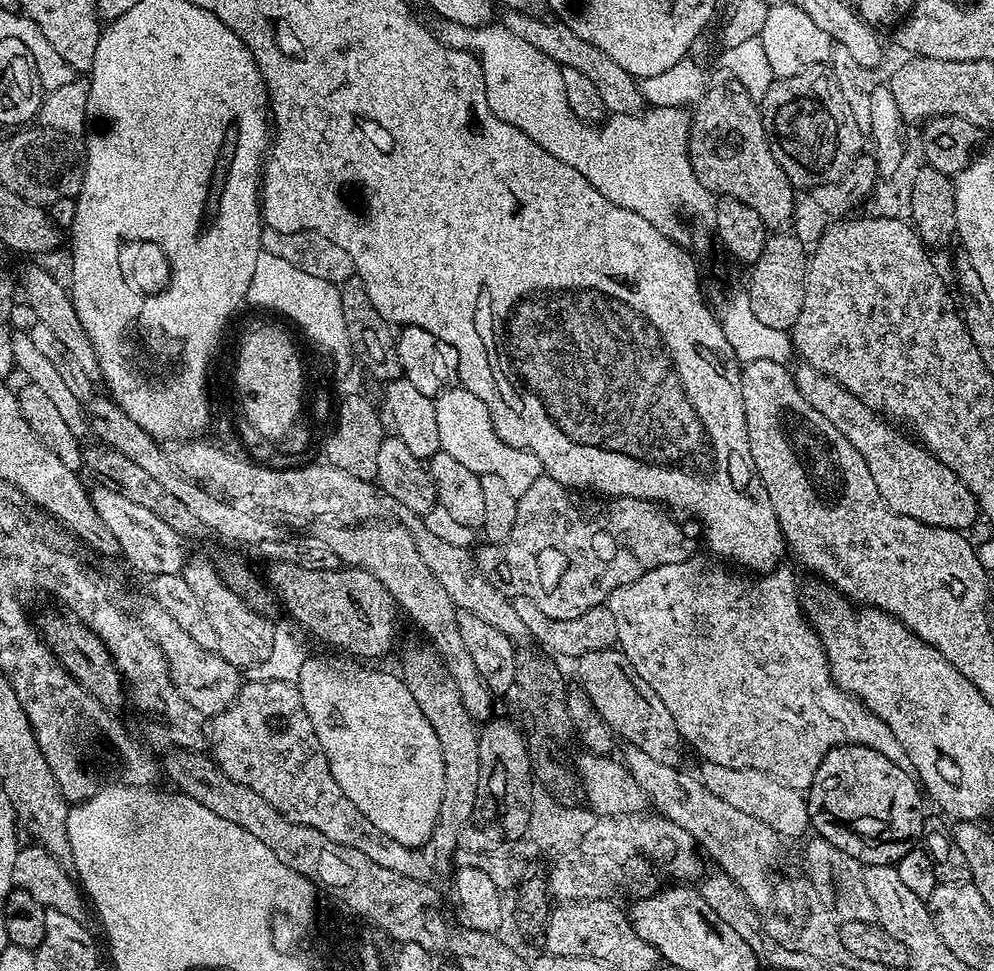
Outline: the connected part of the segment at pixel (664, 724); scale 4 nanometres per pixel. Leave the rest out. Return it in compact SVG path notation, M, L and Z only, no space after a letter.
M615 647L597 652L587 652L575 661L576 672L580 675L579 687L588 695L597 714L617 737L625 741L625 745L642 750L642 754L650 754L654 762L679 765L682 741L678 726L674 726L674 718L670 718L670 710L666 710L666 702L638 678L638 670L630 666L624 653Z

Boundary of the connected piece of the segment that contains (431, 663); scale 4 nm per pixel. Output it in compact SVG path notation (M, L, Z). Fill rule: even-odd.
M427 642L408 644L401 654L404 663L402 679L404 685L414 694L414 702L426 714L426 722L434 726L434 734L438 734L438 746L442 746L442 771L446 779L442 782L442 806L438 806L438 822L432 831L431 847L436 847L436 856L440 860L448 860L452 851L459 849L459 835L473 823L472 815L477 815L476 799L478 798L478 746L480 734L477 721L466 710L462 702L462 694L458 694L458 686L454 686L454 678L448 676L443 660L436 649Z

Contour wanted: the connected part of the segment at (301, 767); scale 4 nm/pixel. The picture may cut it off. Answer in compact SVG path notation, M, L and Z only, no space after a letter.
M249 679L240 689L236 696L236 701L230 705L225 712L220 712L217 716L211 717L212 724L212 749L210 755L216 761L217 766L234 782L242 782L242 786L250 786L254 794L259 794L261 798L266 798L278 814L282 814L290 823L310 826L318 830L318 834L326 834L330 842L338 842L342 846L350 846L354 850L359 850L361 854L366 854L366 858L378 862L378 866L386 866L386 870L394 870L398 874L406 874L406 878L427 881L432 868L428 865L428 860L423 855L421 849L402 846L402 842L394 842L394 838L386 838L372 825L370 818L362 814L342 794L342 786L334 782L330 774L330 766L326 762L326 754L314 734L314 726L306 714L306 706L302 706L300 691L295 683L286 681L254 681Z

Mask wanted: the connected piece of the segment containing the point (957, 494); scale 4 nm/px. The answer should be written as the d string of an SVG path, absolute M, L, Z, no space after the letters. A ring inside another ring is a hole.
M801 363L799 367L795 369L794 379L802 398L806 398L814 410L826 414L826 418L830 418L830 422L834 422L834 426L838 426L838 430L848 439L850 446L862 454L869 467L870 478L874 480L874 486L878 488L888 511L930 526L957 530L968 530L976 516L978 520L974 494L956 477L954 470L950 470L915 439L893 427L887 419L867 408L857 396L850 394L850 390L834 382L834 378L824 376L806 363Z

